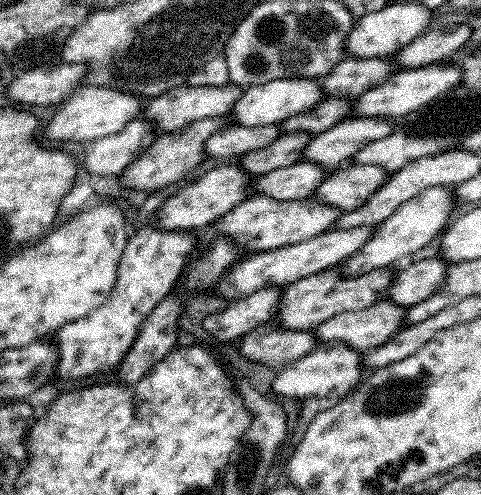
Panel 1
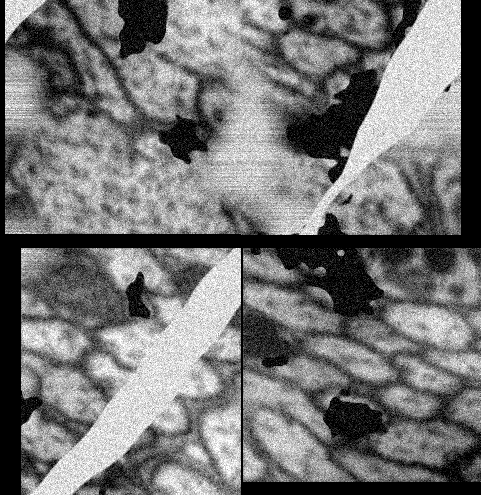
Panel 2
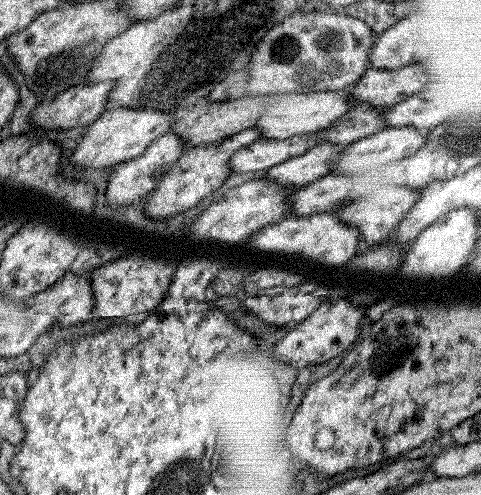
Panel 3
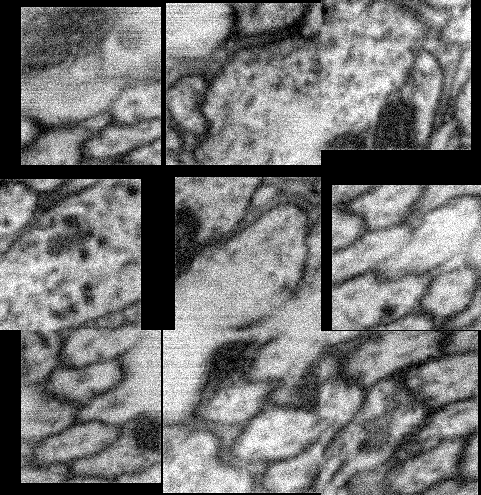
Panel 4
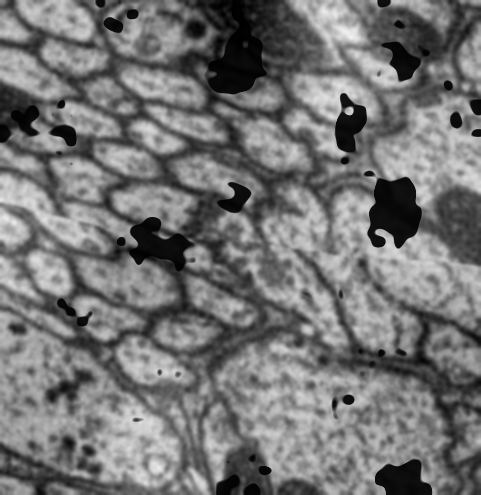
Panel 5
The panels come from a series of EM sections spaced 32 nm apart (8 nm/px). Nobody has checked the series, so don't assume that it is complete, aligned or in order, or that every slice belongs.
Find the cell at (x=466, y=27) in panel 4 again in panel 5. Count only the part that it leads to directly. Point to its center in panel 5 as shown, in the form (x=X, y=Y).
(x=141, y=359)

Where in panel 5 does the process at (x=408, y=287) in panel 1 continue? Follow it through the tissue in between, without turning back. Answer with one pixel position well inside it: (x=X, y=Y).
(x=53, y=274)

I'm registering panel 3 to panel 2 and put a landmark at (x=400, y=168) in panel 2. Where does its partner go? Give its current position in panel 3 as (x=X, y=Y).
(x=304, y=390)

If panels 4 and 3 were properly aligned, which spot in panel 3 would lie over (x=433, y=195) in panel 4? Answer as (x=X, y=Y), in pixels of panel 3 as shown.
(x=434, y=203)

